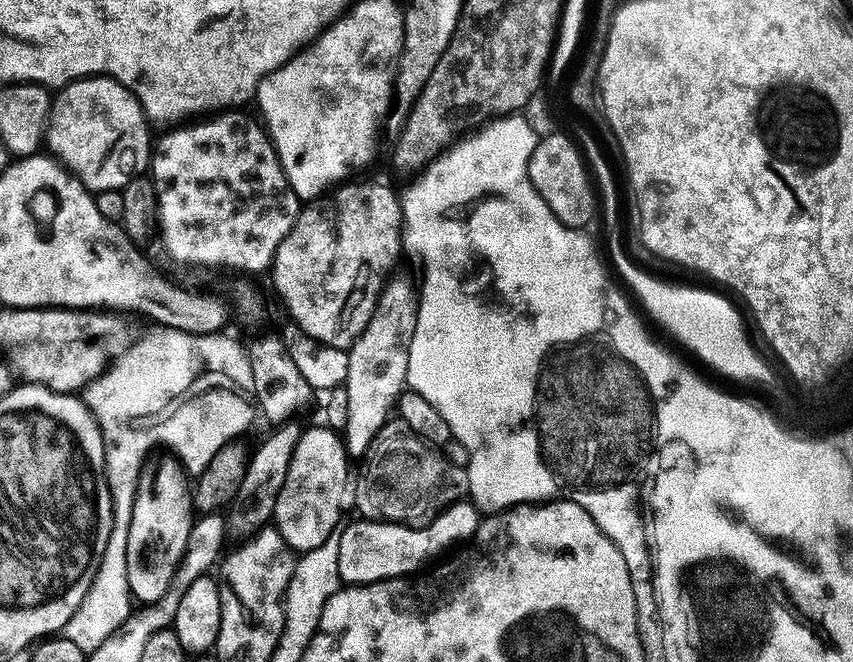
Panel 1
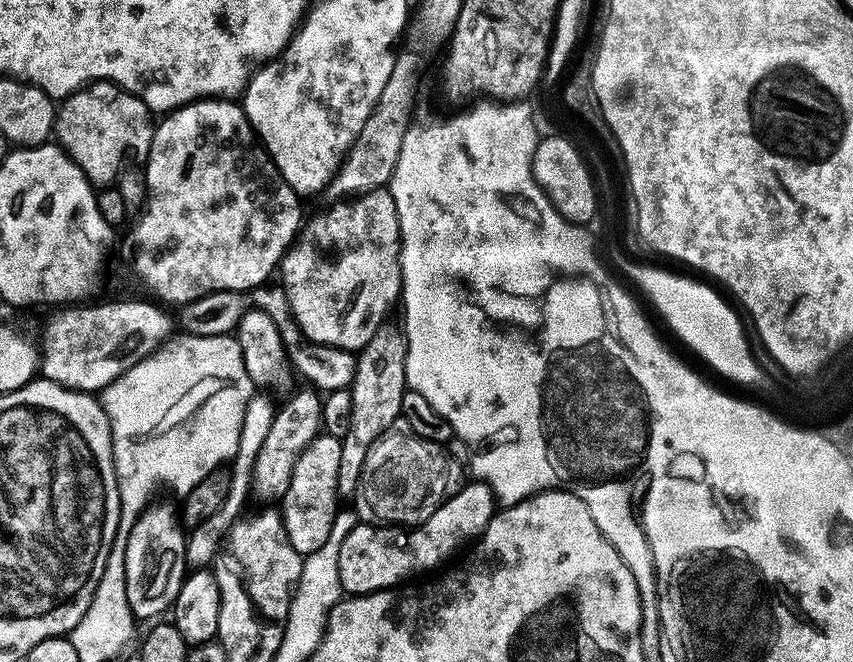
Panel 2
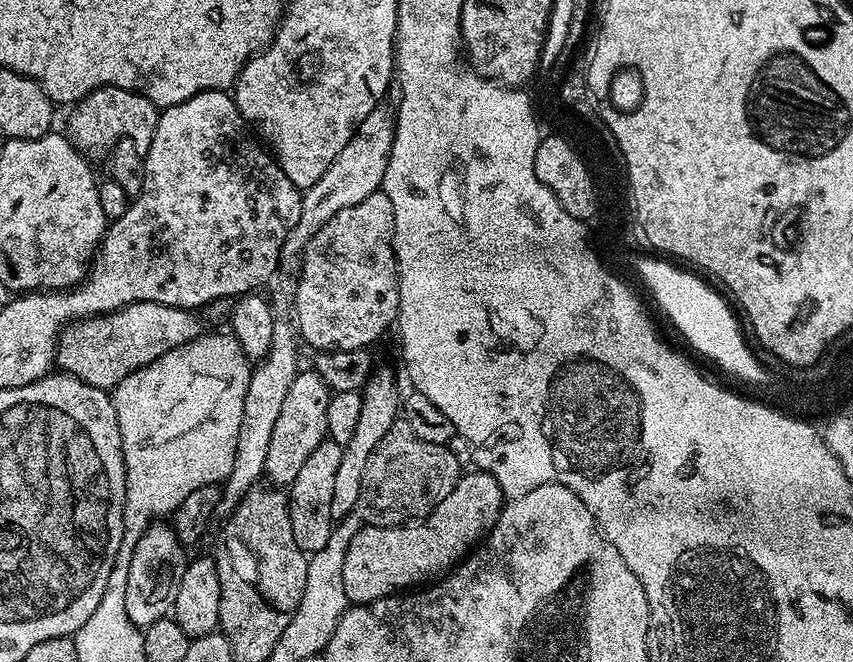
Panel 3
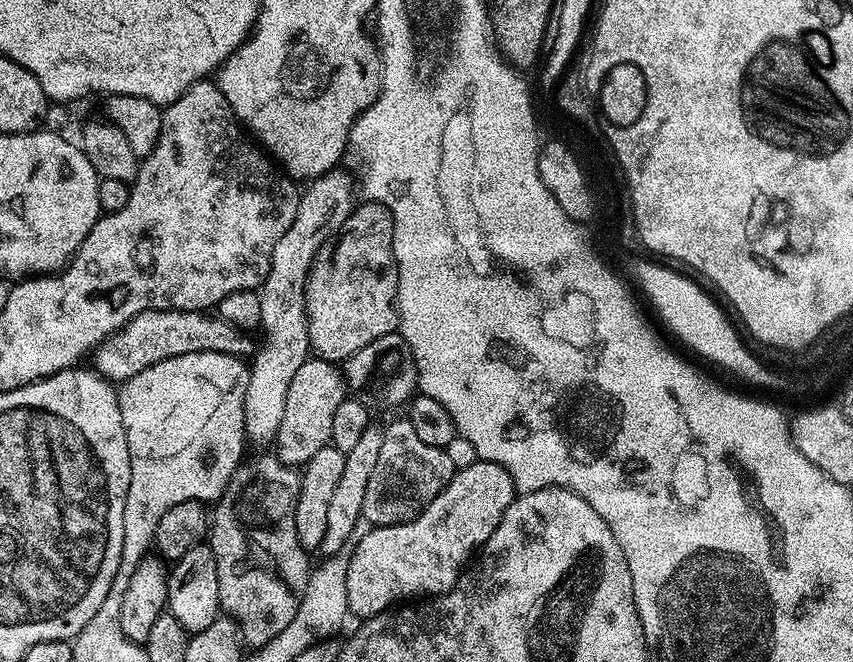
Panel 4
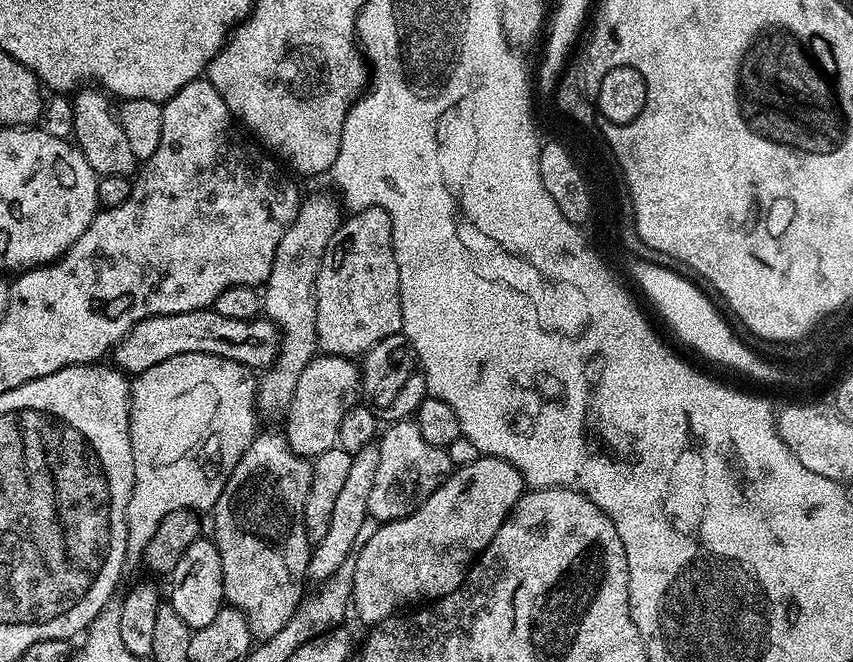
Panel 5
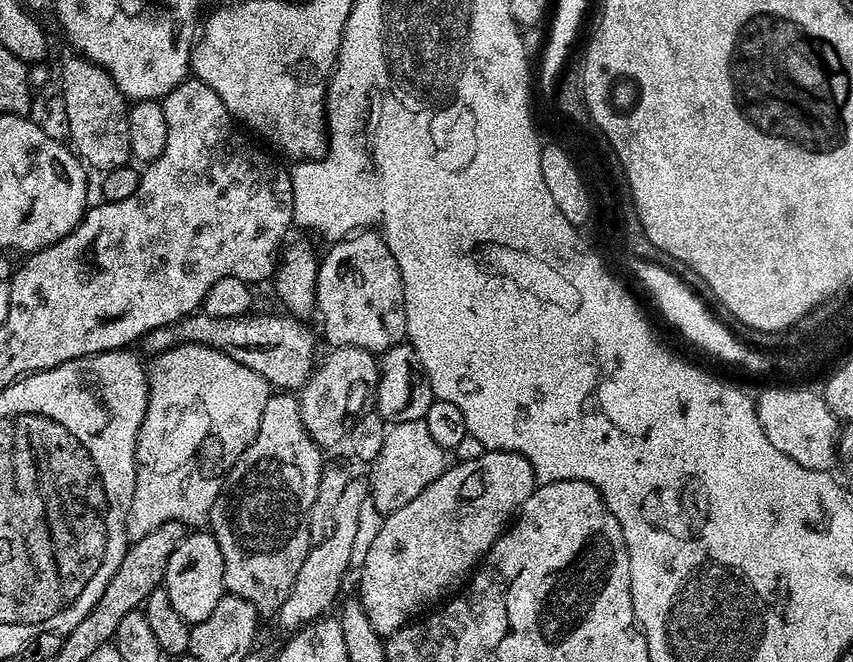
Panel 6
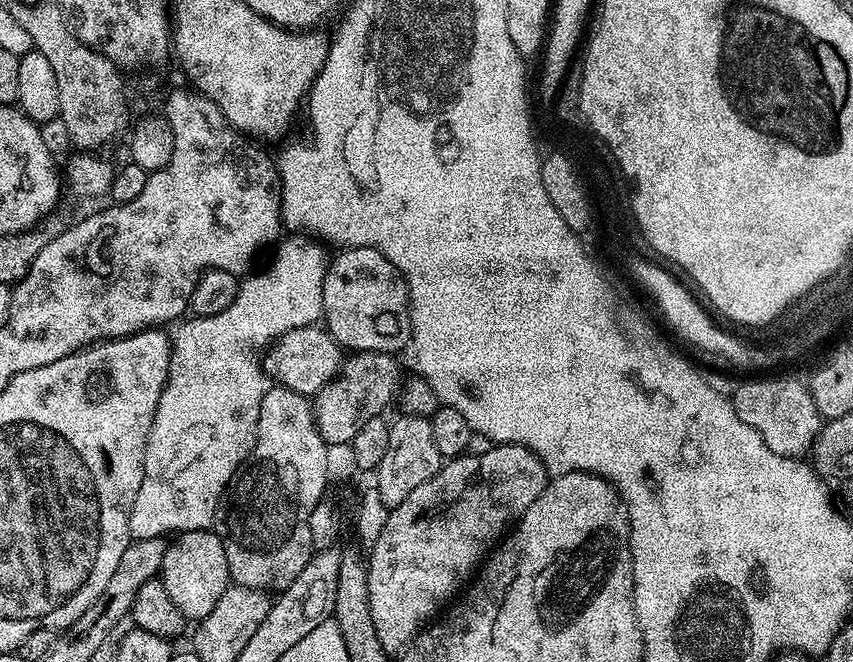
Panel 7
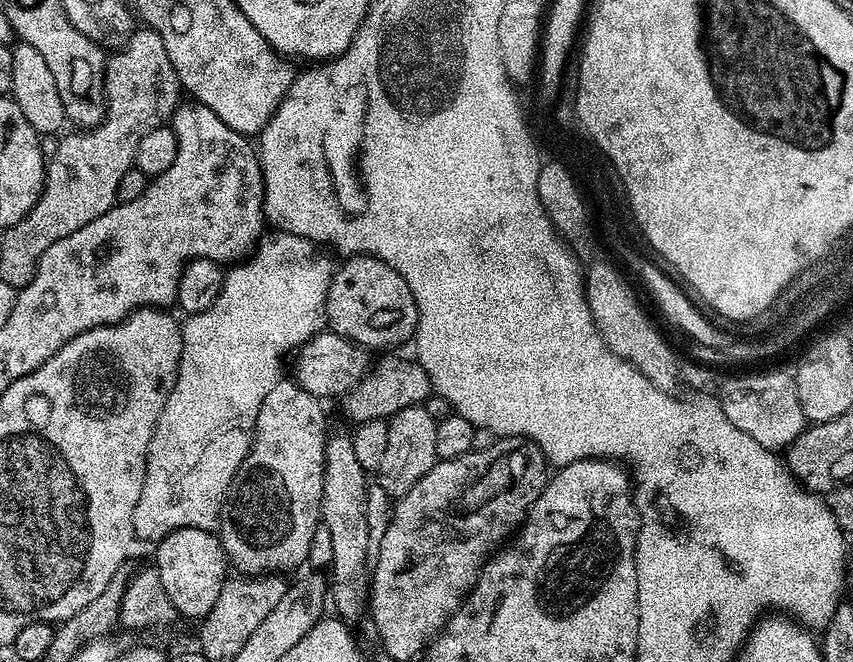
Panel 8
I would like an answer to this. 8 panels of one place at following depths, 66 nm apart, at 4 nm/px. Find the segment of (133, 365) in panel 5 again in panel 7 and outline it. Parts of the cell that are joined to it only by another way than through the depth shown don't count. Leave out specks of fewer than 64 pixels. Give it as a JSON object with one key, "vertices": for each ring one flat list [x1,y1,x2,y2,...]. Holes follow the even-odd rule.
{"vertices":[[307,324,301,328,292,328,273,340,263,353,262,367,268,373,269,381,275,382,279,387,294,390,294,394,314,398,340,373,342,349,328,333,327,327]]}

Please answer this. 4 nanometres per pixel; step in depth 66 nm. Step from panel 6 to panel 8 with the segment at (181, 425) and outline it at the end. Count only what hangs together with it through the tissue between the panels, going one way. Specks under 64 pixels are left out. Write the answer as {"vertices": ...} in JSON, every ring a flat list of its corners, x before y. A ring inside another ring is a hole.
{"vertices":[[279,230,270,232,261,235,260,243,256,245,251,255,233,263,225,271,224,285,218,294,218,298,214,298,212,305,201,312,191,313,183,321,180,333,182,334,182,346,184,349,178,366,176,385,174,390,170,390,170,394,166,398,166,406,154,426,154,434,150,438,148,457,146,458,146,474,142,482,142,494,138,498,138,506,134,506,134,518,132,521,134,522,135,539,137,541,152,540,151,542,159,542,162,538,166,538,166,534,183,528,197,528,207,532,219,529,220,511,224,505,228,487,232,484,232,479,238,470,238,466,242,466,246,454,252,448,252,434,256,431,258,410,262,410,262,401,265,400,266,394,270,394,270,390,274,390,274,386,282,379,283,372,280,371,283,368,285,371,286,360,284,364,284,355,287,352,288,355,295,353,301,344,305,344,311,336,316,335,317,332,325,327,326,313,328,311,328,291,330,290,330,282,334,271,334,263,332,264,331,258,327,256,329,253,321,245,314,244,311,240,301,236,295,236,289,232,281,232]]}

